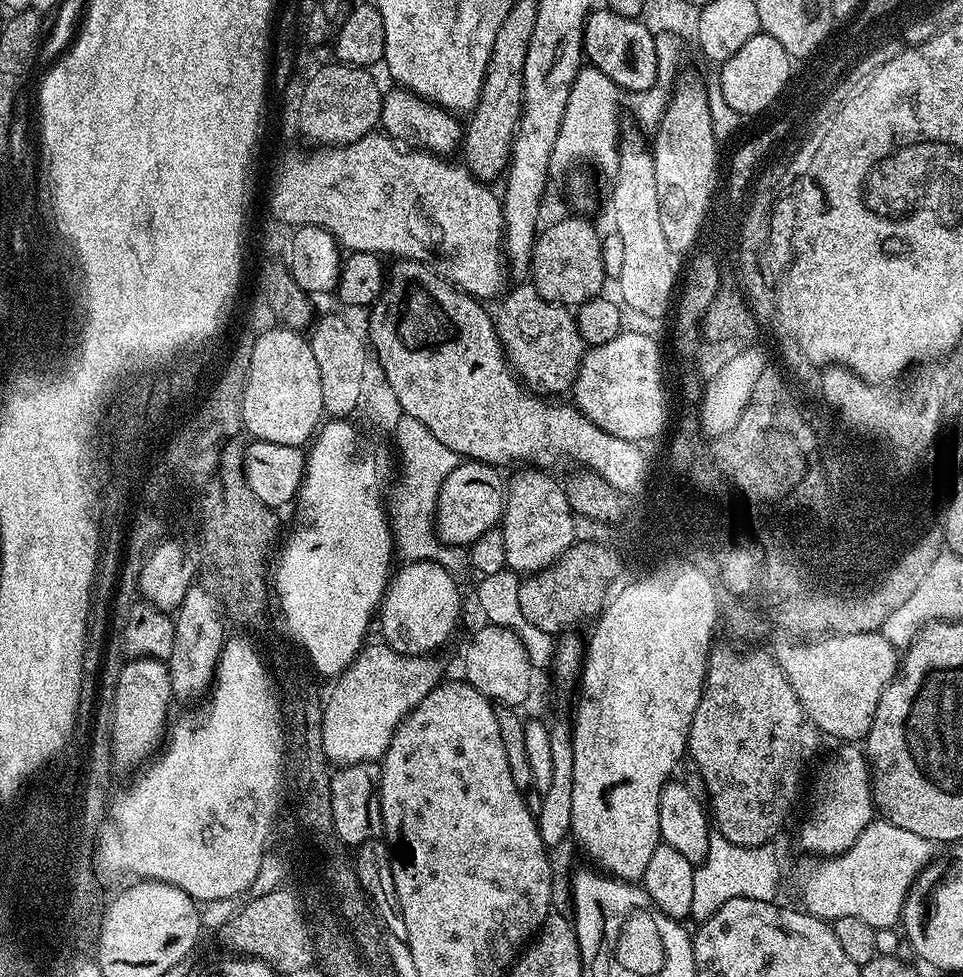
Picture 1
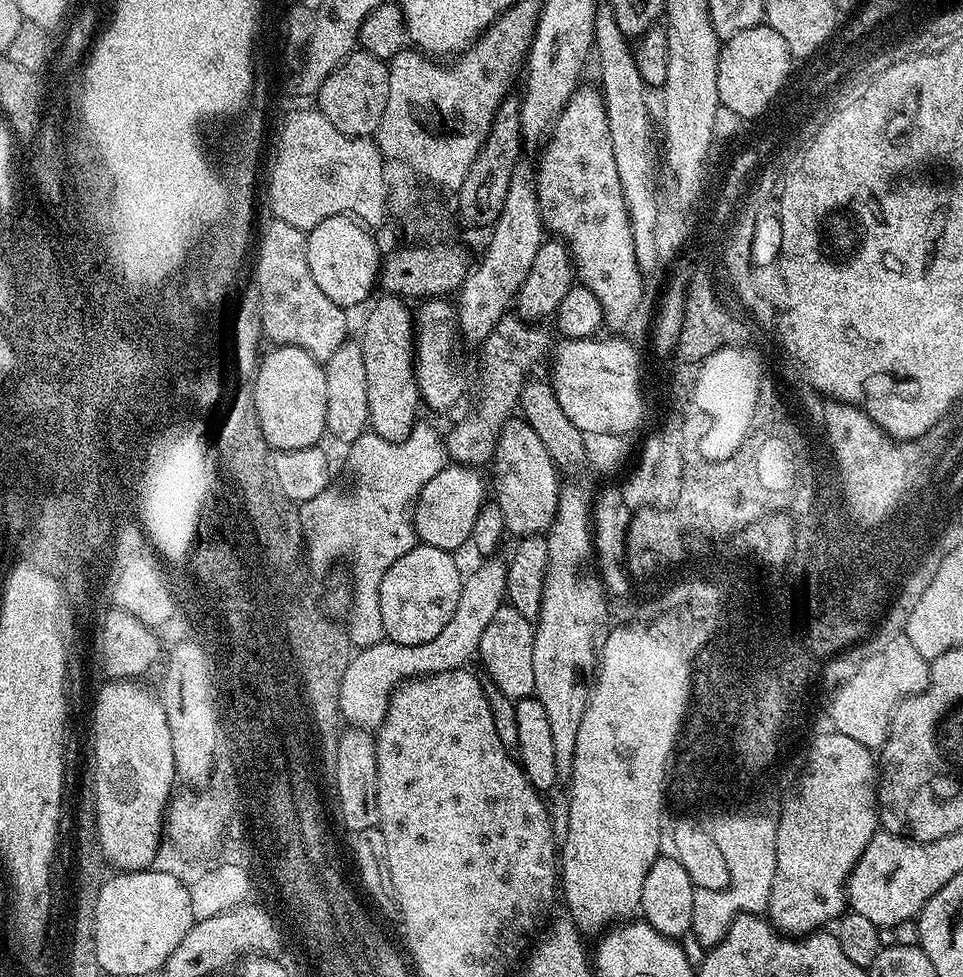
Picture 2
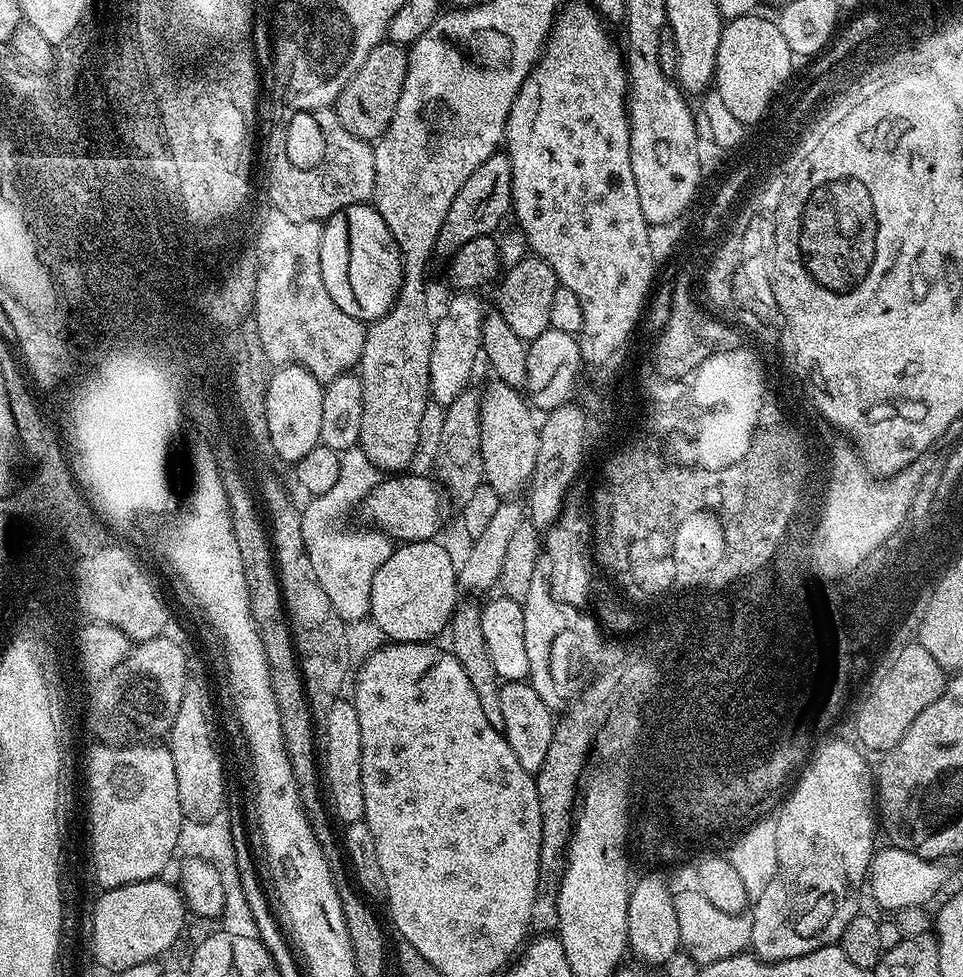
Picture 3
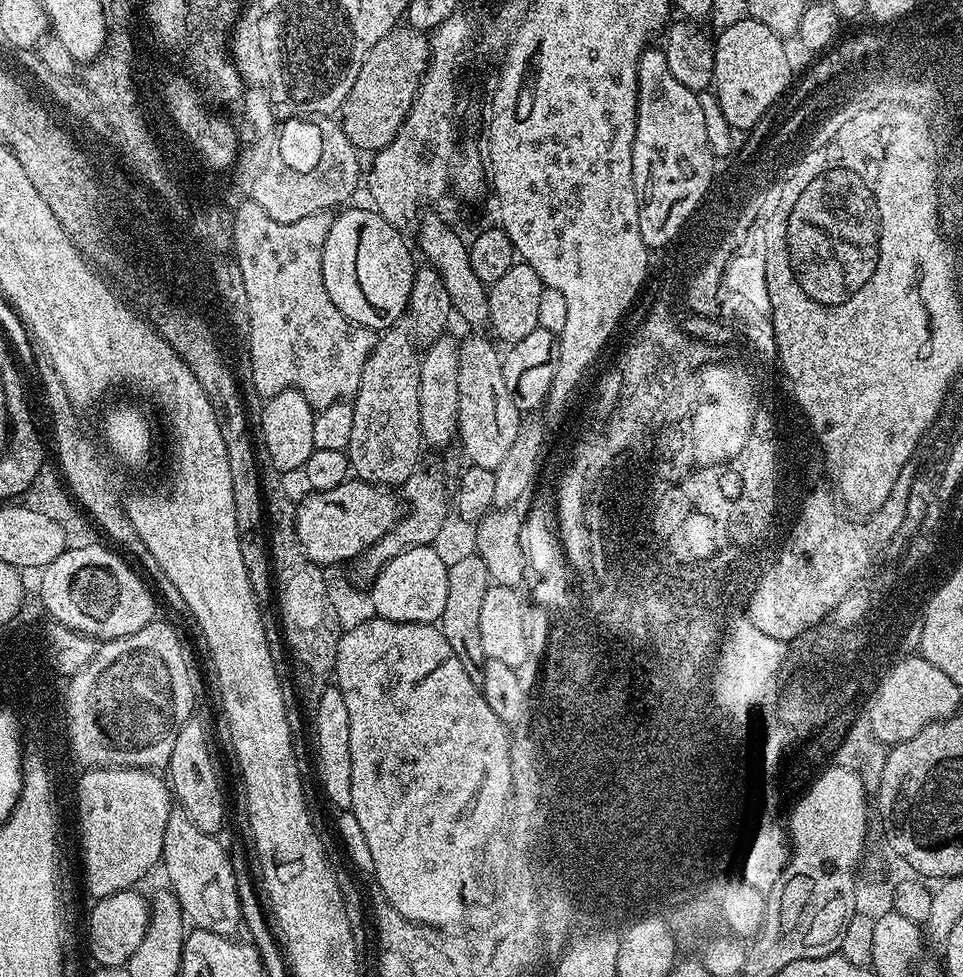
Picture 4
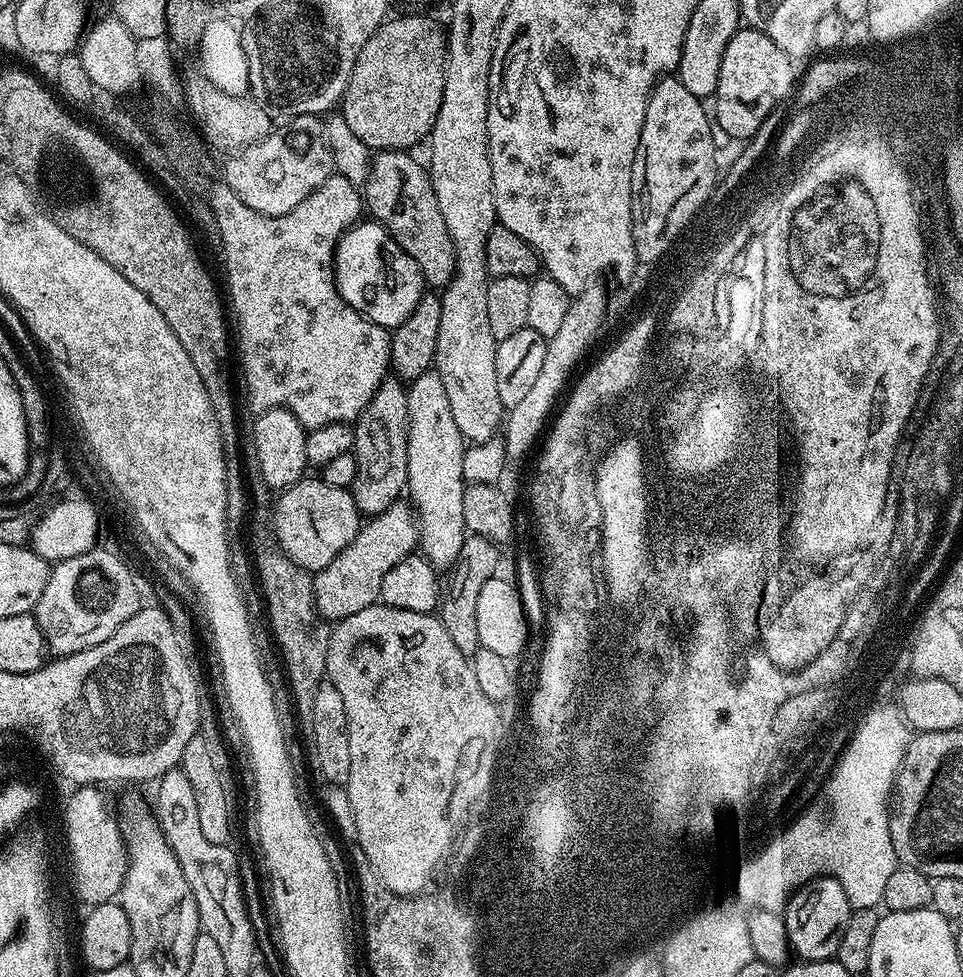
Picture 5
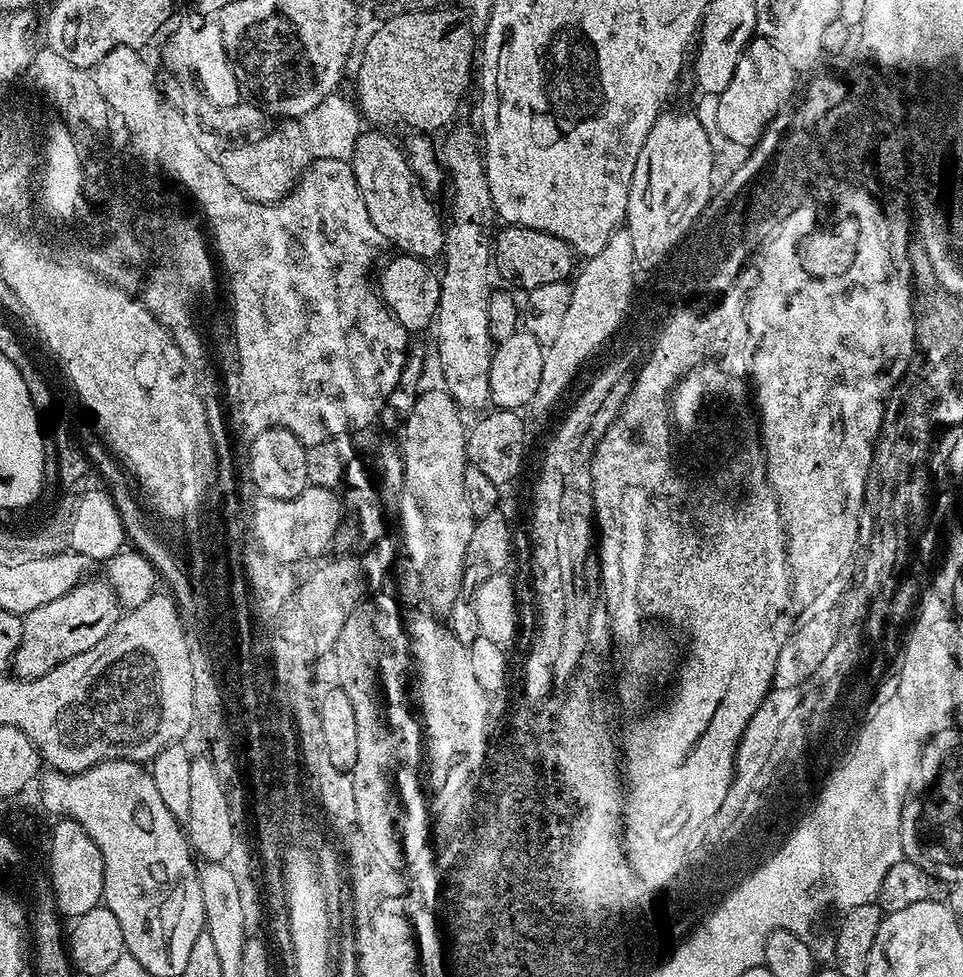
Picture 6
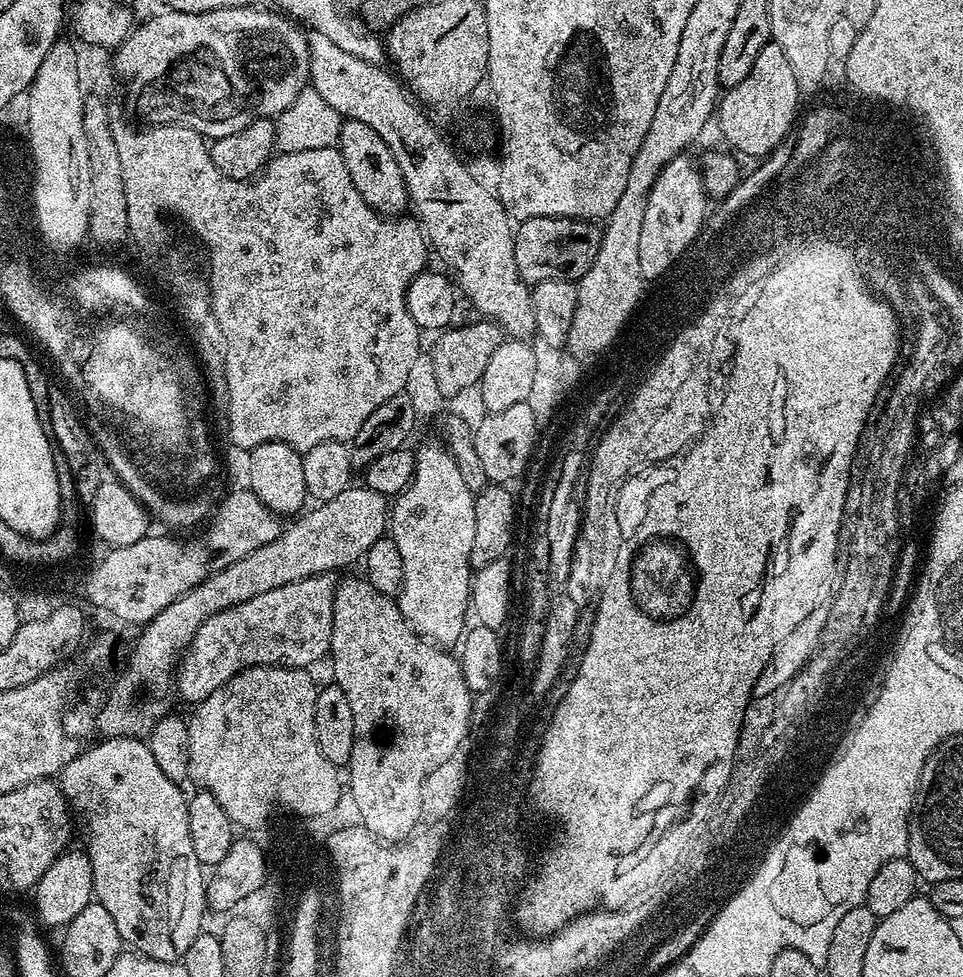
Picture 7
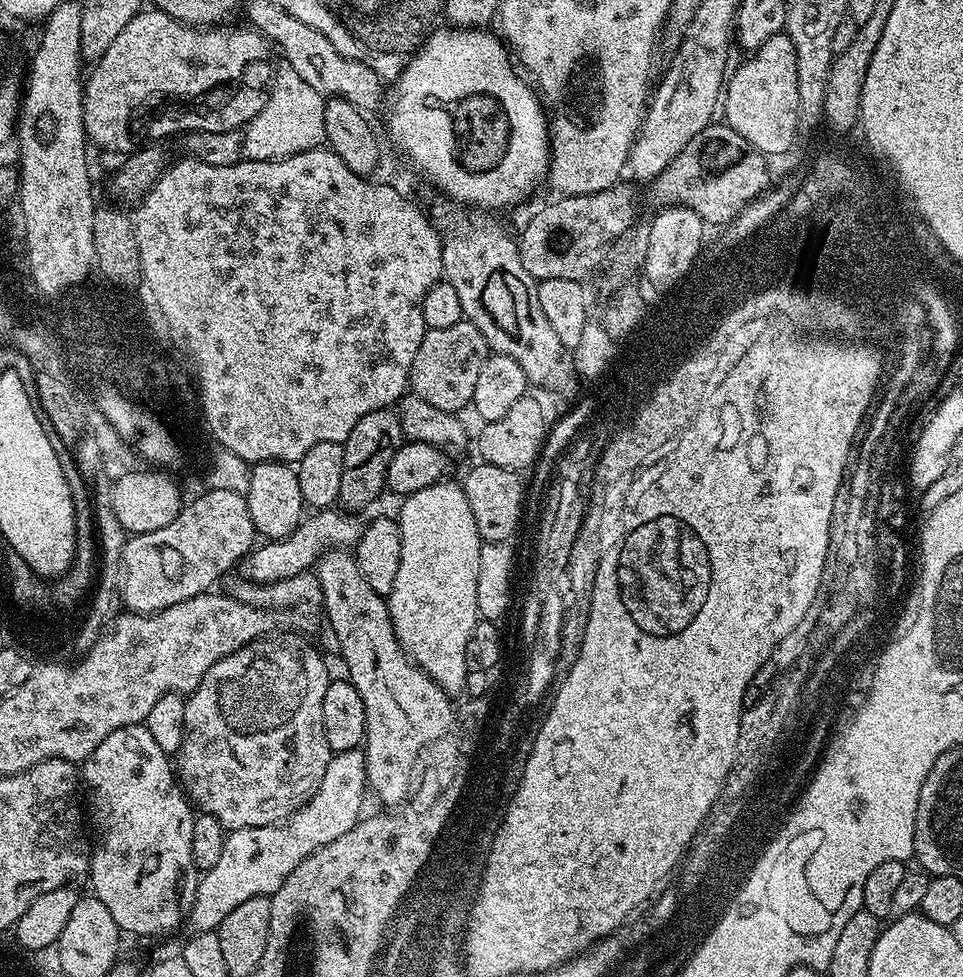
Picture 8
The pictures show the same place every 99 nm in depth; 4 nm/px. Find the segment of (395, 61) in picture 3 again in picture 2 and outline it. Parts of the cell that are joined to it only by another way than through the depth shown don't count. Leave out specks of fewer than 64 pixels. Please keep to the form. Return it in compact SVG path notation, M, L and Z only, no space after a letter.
M356 50L322 82L319 92L315 93L314 104L342 134L368 138L378 130L378 122L382 122L382 110L386 110L389 94L388 64L366 51Z

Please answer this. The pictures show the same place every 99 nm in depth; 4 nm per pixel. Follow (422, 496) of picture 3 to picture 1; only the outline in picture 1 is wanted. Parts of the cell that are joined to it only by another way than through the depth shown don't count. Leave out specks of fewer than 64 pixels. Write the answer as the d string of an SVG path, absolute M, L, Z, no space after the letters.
M462 462L442 482L442 490L438 494L436 503L436 535L445 544L457 546L471 546L486 530L497 527L501 523L504 514L504 498L506 495L505 477L500 477L495 467L491 464L479 462Z

